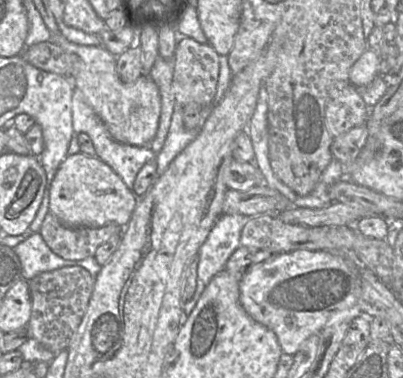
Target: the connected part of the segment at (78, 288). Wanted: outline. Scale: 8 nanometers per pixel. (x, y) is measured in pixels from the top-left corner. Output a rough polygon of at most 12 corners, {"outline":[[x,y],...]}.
{"outline":[[79,266],[29,281],[27,329],[67,350],[94,289]]}

